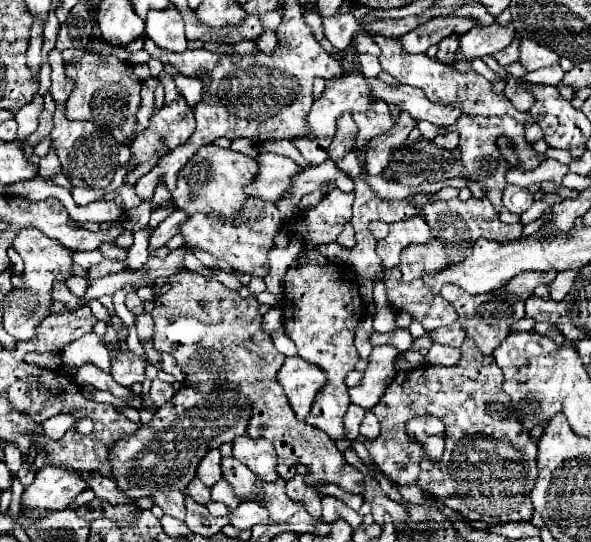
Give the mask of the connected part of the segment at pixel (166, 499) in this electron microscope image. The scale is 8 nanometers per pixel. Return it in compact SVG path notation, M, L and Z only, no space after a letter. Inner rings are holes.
M158 491L154 497L154 503L170 517L176 517L176 519L184 519L186 515L186 509L184 509L184 493L182 491L168 491L168 493L162 493Z

